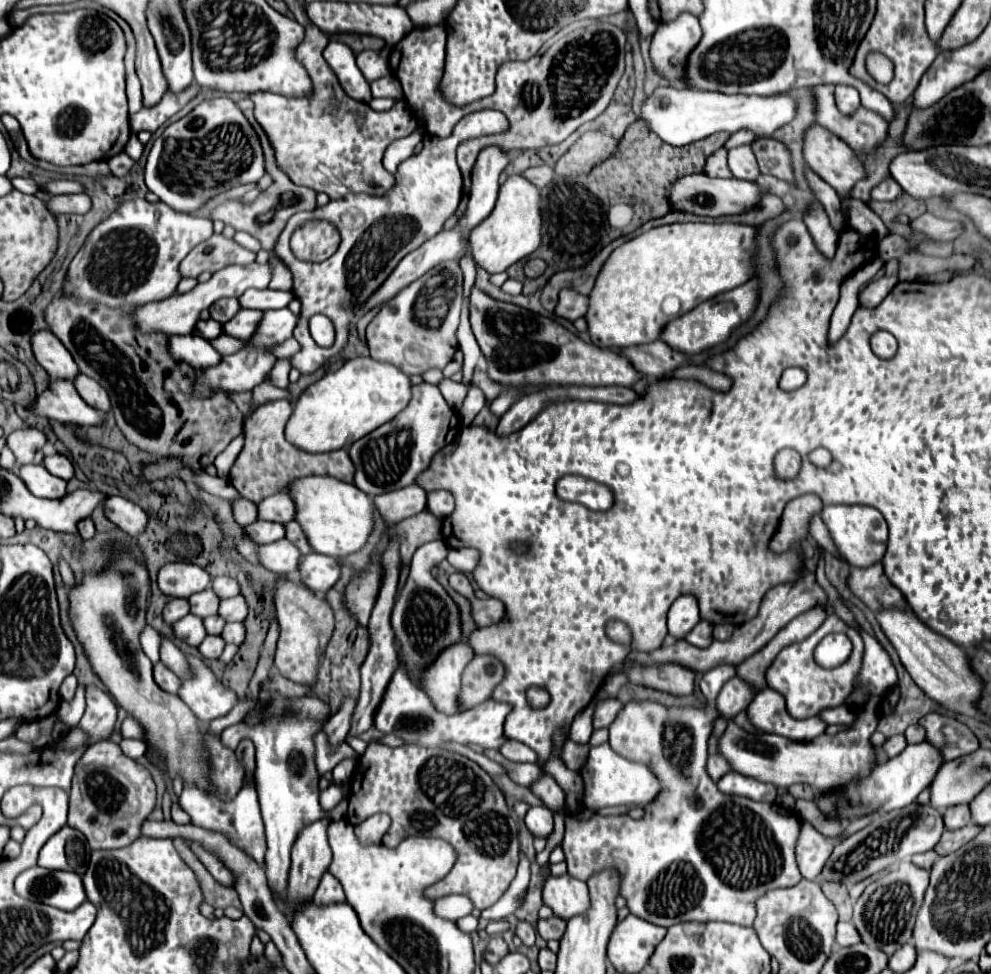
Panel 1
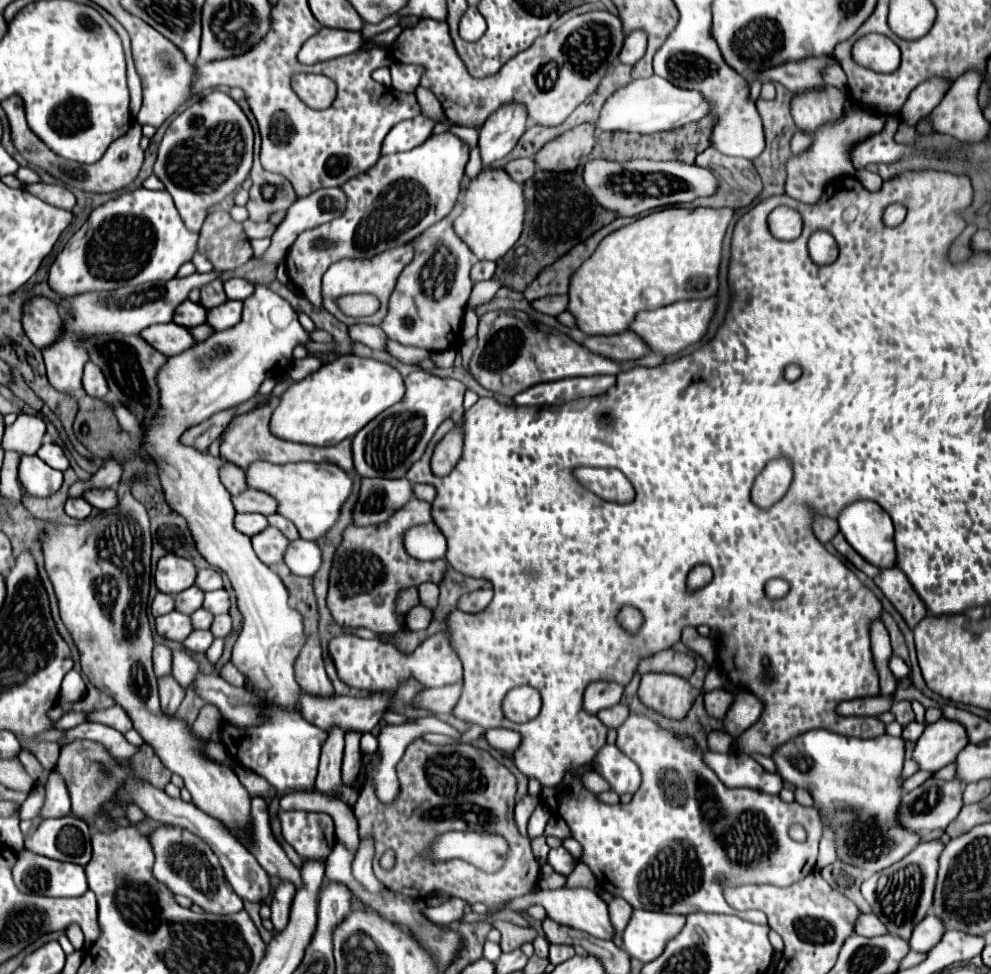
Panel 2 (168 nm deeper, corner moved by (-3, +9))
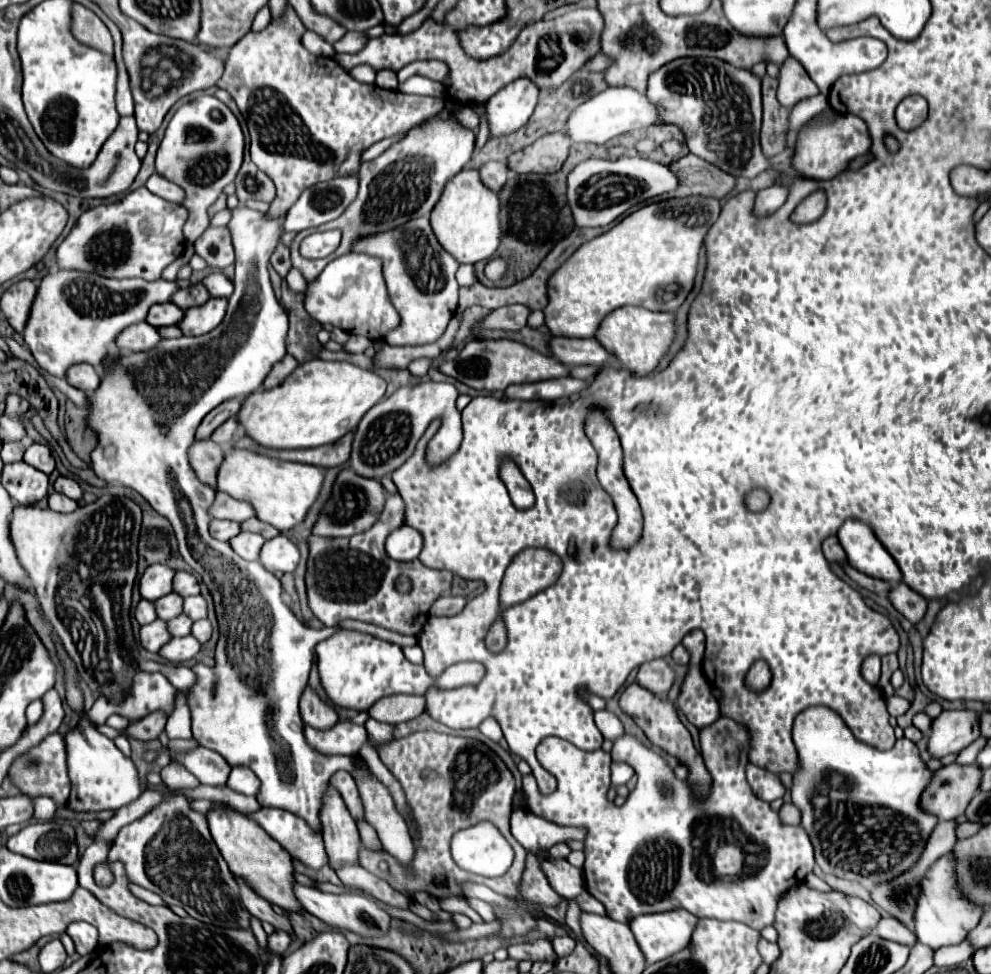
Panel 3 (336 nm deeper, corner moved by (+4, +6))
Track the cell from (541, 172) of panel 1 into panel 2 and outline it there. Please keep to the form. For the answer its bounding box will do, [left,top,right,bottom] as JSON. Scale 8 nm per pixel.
[506,158,536,184]

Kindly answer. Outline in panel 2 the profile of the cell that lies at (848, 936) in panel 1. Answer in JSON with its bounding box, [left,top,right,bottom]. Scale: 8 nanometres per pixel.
[856,914,886,936]

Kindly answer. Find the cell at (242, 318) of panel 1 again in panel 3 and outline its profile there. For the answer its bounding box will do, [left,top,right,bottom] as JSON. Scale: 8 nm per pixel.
[177,297,227,335]

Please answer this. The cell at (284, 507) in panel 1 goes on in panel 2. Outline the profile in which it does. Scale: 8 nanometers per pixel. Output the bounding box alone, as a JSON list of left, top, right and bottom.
[232,488,278,516]

